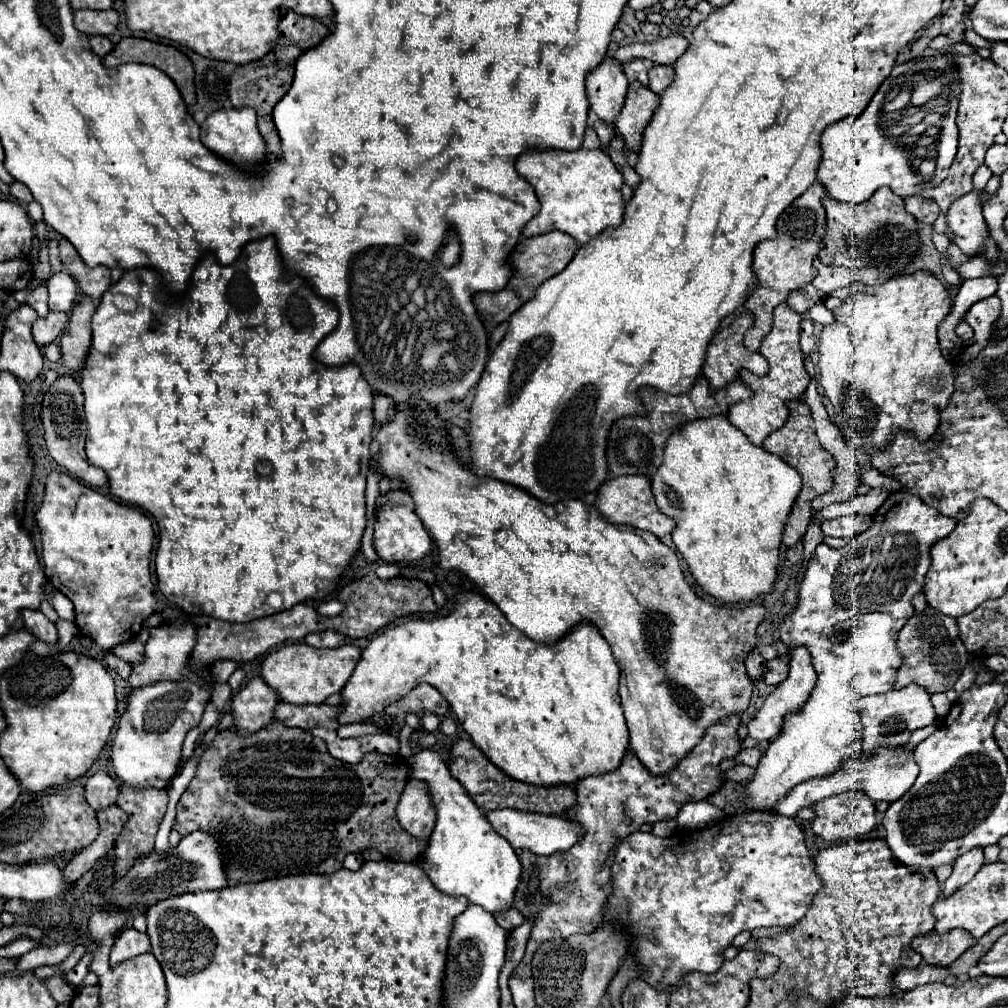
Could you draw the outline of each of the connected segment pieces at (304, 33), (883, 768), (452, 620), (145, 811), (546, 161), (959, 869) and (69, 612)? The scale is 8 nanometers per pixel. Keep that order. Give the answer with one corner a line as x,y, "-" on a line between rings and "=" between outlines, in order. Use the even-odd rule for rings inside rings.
288,12
280,22
280,38
278,38
276,48
272,52
268,52
264,58
256,60
256,62
248,62
244,66
238,66
238,70
232,74
232,80
230,80
230,100
232,100
232,104
236,108
250,106
250,108
256,110
258,130
268,144
268,152
274,154
274,156
280,156
282,150
280,150
280,136
278,136
276,126
272,122
272,110
282,100
282,96
290,90
290,84
292,84
292,78
294,78
294,62
298,60
298,56
304,50
308,50
312,46
318,46
324,40
326,34
328,34
328,28
320,20
308,18
308,16
302,16
302,14
296,14
296,12
=
880,746
878,750
880,752
876,752
876,756
872,756
872,758
864,758
864,756
862,758
850,758
848,764
844,764
838,772
834,772
830,776
798,784
796,788
790,790
790,794
786,798
780,800
780,804
776,806
776,812
784,814
784,816
796,816
796,812
802,808
812,808
828,796
834,796
840,792
850,792
850,790
864,790
874,802
898,800
914,784
914,780
918,776
918,766
912,758
912,752
906,754
904,748
882,748
=
456,592
452,606
446,616
392,626
364,648
352,678
342,690
344,710
338,716
340,724
366,722
370,716
380,714
384,706
406,696
414,686
428,682
450,702
472,742
516,780
540,786
576,784
584,776
604,774
620,764
628,750
628,728
618,696
620,670
608,642
592,622
580,622
556,644
540,644
512,628
500,608
480,592
=
122,784
116,804
128,814
128,822
124,824
120,836
116,838
116,846
114,846
114,872
124,874
138,856
148,854
148,852
154,850
154,836
156,836
160,820
166,814
168,794
166,794
166,790
156,790
156,788
134,790
132,786
=
526,150
516,160
518,174
528,180
540,200
540,212
524,226
522,238
560,230
570,234
578,244
586,244
606,228
622,224
624,202
620,188
624,184
610,156
602,150
=
974,848
972,852
966,852
964,856
960,856
960,860
956,860
956,864
954,864
954,872
952,872
950,878
944,882
942,896
950,896
950,894
954,894
960,886
964,886
966,882
970,882
972,876
980,870
982,864
984,864
984,854
982,854
980,848
=
52,590
52,592
48,592
48,598
50,598
52,606
56,608
56,612
60,614
60,618
64,618
64,620
74,620
74,606
72,606
72,602
70,602
64,594

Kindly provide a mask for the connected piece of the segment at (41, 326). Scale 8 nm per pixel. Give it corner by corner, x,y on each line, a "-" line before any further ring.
50,312
46,318
38,318
32,328
32,336
36,344
40,348
46,348
50,342
54,342
64,332
66,322
68,322
68,316
62,312

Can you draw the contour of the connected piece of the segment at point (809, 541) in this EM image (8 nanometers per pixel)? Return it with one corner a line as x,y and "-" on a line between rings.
816,524
808,526
808,530
806,530
806,534
804,534
804,558
802,558
804,564
812,558
814,550
816,550
816,546
822,542
822,538
824,538
824,534
822,534
820,526
816,526

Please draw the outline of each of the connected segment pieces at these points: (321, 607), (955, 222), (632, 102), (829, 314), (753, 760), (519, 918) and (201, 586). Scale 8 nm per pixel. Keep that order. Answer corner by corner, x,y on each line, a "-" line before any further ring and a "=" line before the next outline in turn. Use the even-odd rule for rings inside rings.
330,598
330,600
324,600
324,602
320,602
318,606
316,606
316,612
318,612
318,616
328,616
328,618
332,618
332,616
336,616
336,614
340,614
342,612
342,604
336,600
336,598
=
985,164
980,166
974,174
974,190
956,200
948,210
948,234
968,258
980,256
982,244
990,238
978,194
992,175
=
632,82
628,88
624,108
616,118
616,130
624,136
626,148
632,152
640,152
644,130
658,110
658,98
658,94
640,82
=
822,302
814,304
814,306
808,310
808,316
812,318
812,322
818,322
818,324
832,324
832,322
834,322
834,312
828,310
=
742,748
742,750
736,754
734,762
736,762
736,764
746,764
746,766
756,768
756,764
758,764
760,756
762,756
762,754
760,754
760,750
758,750
758,748
=
518,910
516,912
502,912
502,914
496,914
496,922
506,930
514,930
516,926
520,926
524,922
524,916
=
266,236
266,238
260,238
260,240
254,240
254,242
248,242
248,246
244,246
242,254
240,254
240,260
236,260
234,264
230,266
222,266
214,254
206,254
194,268
194,274
190,278
190,284
188,288
182,292
182,294
172,294
164,282
162,282
162,276
154,270
154,268
134,268
134,270
128,270
122,274
122,278
112,284
102,300
100,300
100,306
96,308
94,312
94,318
92,318
92,348
90,348
90,354
88,354
88,360
86,360
86,368
82,370
82,392
84,392
84,412
86,412
86,420
88,420
88,436
86,436
86,458
90,464
106,470
108,474
108,482
110,482
110,492
114,496
118,496
120,500
124,502
130,502
134,506
140,506
142,510
150,512
158,526
160,526
160,542
158,542
158,550
156,550
156,576
158,576
158,586
162,590
162,594
172,602
176,604
178,608
182,608
184,612
188,614
210,614
212,618
218,618
218,620
228,620
228,622
252,622
256,618
264,618
264,616
270,616
274,614
272,606
266,604
266,594
268,592
280,592
282,598
284,598
284,610
286,608
292,608
294,604
306,600
306,598
324,598
330,590
334,590
336,586
336,580
340,578
342,570
346,568
346,564
352,560
352,556
356,554
356,550
360,548
360,540
362,540
362,532
364,532
364,526
366,526
366,516
364,516
364,508
366,508
366,500
364,500
364,492
366,492
366,476
368,476
368,470
370,470
370,442
372,442
372,430
374,430
374,416
372,416
372,404
374,404
374,394
372,394
372,388
368,388
368,382
364,380
360,368
356,368
356,362
348,362
344,366
324,366
320,364
318,360
314,360
314,350
316,346
320,344
320,340
324,340
324,336
330,334
330,330
334,330
338,324
338,308
328,302
328,300
322,300
322,296
316,296
312,284
296,274
296,276
288,276
286,270
284,270
284,264
282,264
282,256
276,248
276,238
274,236
-
116,294
124,294
124,296
130,296
136,300
136,310
130,310
130,312
124,312
120,310
116,304
114,304
114,296
-
290,382
296,382
300,388
302,384
306,384
310,388
310,382
318,382
318,388
316,390
306,390
302,394
294,394
290,392

